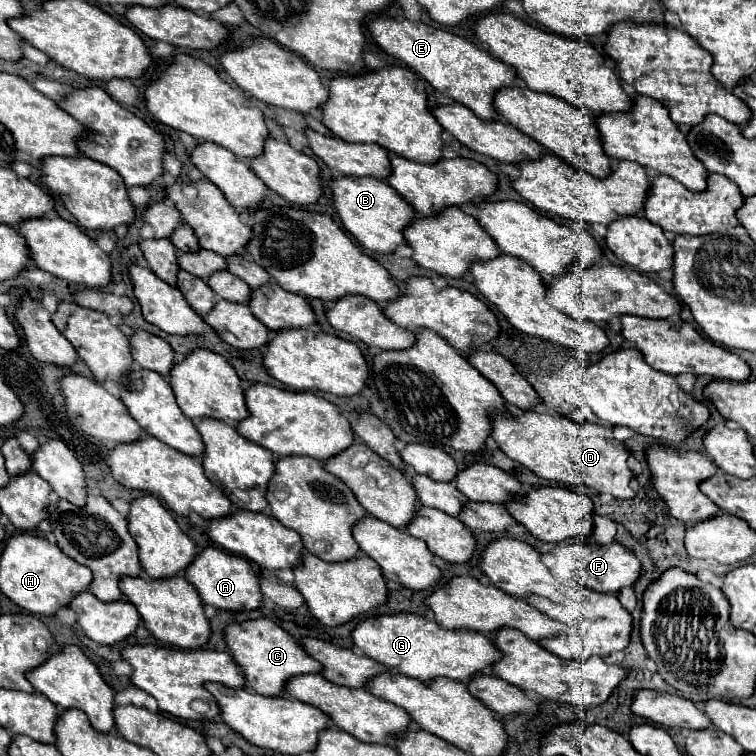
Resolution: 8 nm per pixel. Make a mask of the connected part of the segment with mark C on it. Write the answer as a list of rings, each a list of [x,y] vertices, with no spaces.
[[[269,618],[229,624],[225,628],[225,642],[231,650],[231,656],[245,672],[245,690],[261,696],[283,696],[289,678],[301,674],[319,674],[323,670],[323,666],[313,660],[293,636],[289,636]]]

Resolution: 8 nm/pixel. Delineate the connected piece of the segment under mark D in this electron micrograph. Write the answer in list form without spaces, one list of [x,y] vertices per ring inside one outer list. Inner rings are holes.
[[[527,410],[521,416],[513,416],[511,412],[495,414],[493,438],[511,460],[523,464],[543,480],[587,486],[599,494],[611,494],[617,500],[635,498],[635,490],[629,486],[633,478],[633,472],[627,466],[629,450],[623,442],[613,438],[613,430],[607,426],[577,424],[571,418]]]

